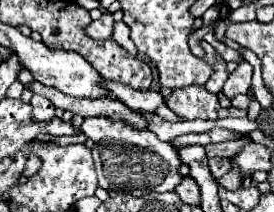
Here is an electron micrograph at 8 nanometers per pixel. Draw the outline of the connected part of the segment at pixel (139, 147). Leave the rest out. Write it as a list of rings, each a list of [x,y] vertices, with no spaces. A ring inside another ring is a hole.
[[[93,116],[85,118],[81,124],[81,132],[91,138],[93,144],[93,160],[97,166],[97,176],[99,176],[99,186],[105,190],[115,190],[115,192],[127,192],[131,196],[141,196],[149,192],[173,192],[181,176],[177,174],[179,170],[179,154],[175,154],[175,148],[167,142],[161,142],[153,132],[149,130],[139,130],[123,120],[113,120],[105,116]]]

